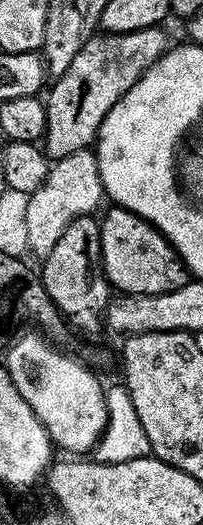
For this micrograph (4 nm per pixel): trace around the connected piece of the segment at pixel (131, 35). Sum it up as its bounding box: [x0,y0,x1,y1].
[42,27,170,161]

